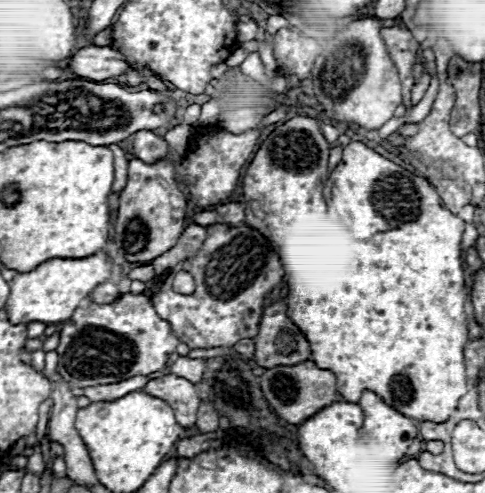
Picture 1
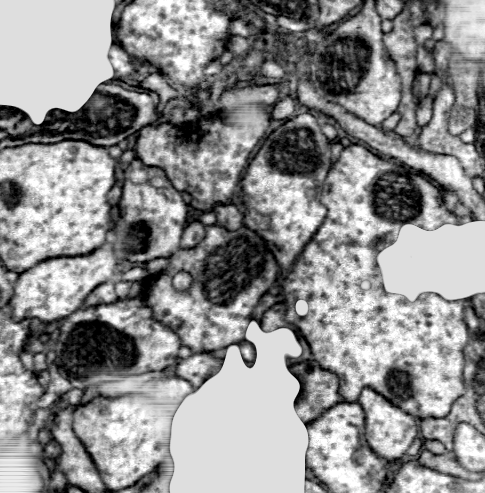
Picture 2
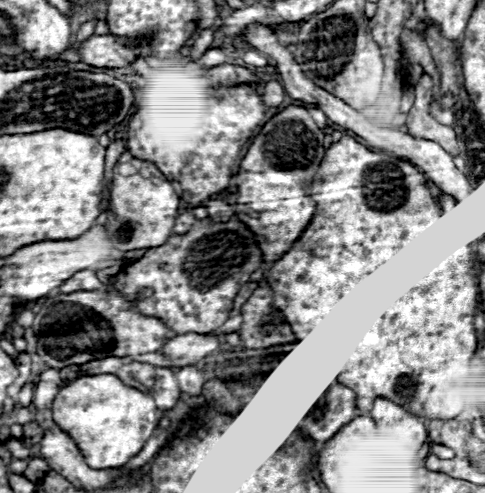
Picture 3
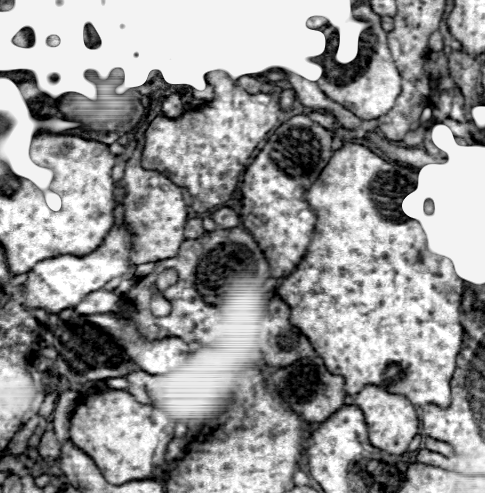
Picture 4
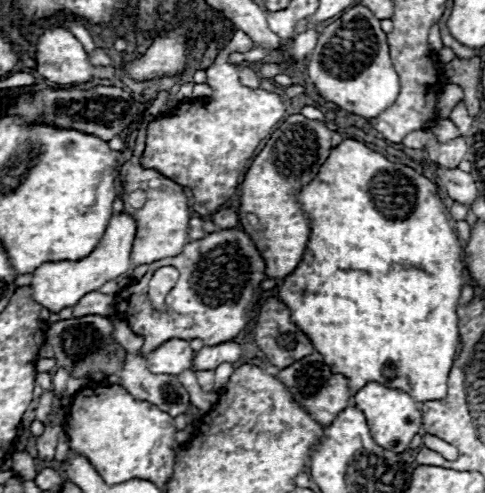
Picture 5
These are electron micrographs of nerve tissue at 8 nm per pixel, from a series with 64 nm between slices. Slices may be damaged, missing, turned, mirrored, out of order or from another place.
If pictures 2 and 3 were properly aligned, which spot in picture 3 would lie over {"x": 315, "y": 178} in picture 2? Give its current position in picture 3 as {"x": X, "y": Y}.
{"x": 309, "y": 173}

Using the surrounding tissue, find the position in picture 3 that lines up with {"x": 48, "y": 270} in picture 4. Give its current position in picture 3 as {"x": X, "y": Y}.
{"x": 31, "y": 254}

